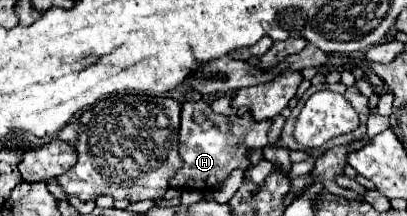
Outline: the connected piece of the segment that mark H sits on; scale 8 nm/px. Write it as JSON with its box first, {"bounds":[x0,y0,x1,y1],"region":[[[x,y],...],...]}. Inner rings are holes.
{"bounds":[169,101,269,191],"region":[[[187,101],[181,105],[181,131],[179,131],[179,155],[183,167],[171,177],[169,185],[175,189],[197,189],[209,191],[217,189],[233,169],[249,167],[249,155],[255,149],[263,149],[267,141],[269,121],[255,123],[251,113],[241,117],[231,115],[223,117],[211,111],[211,105],[205,101]]]}

